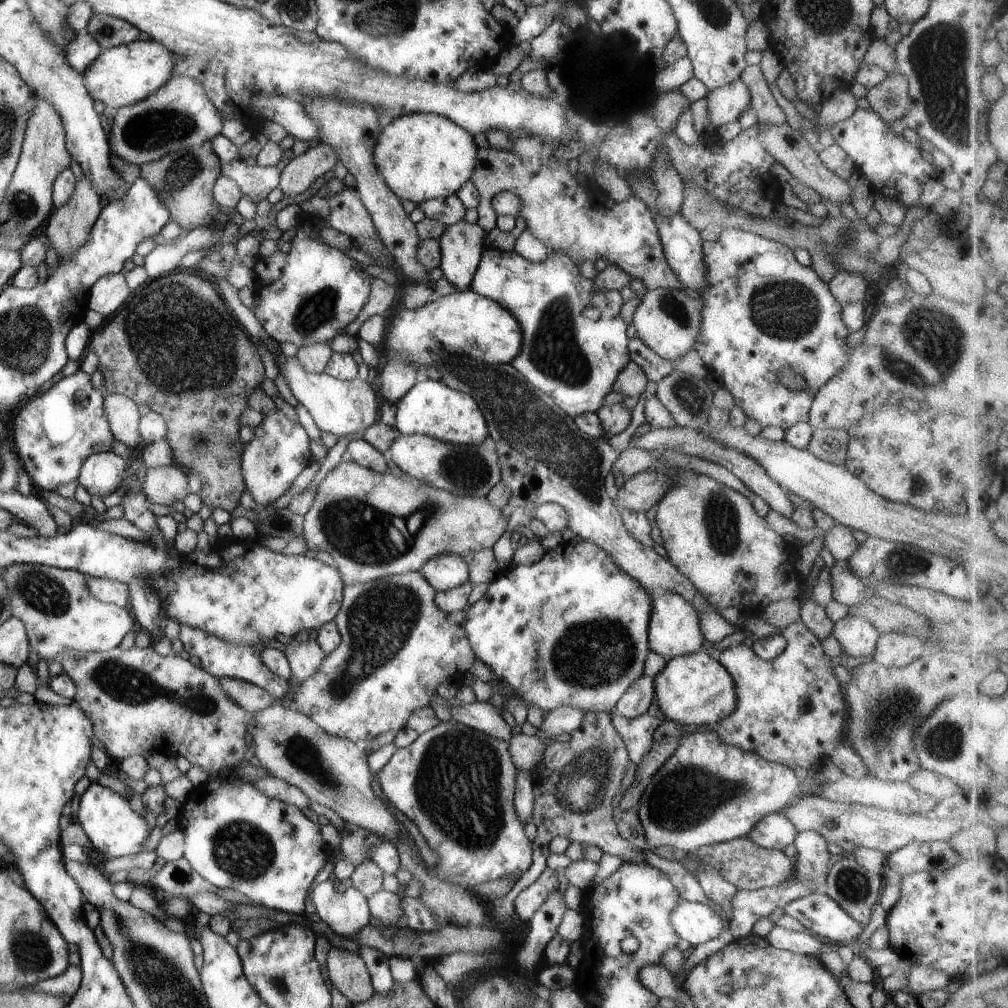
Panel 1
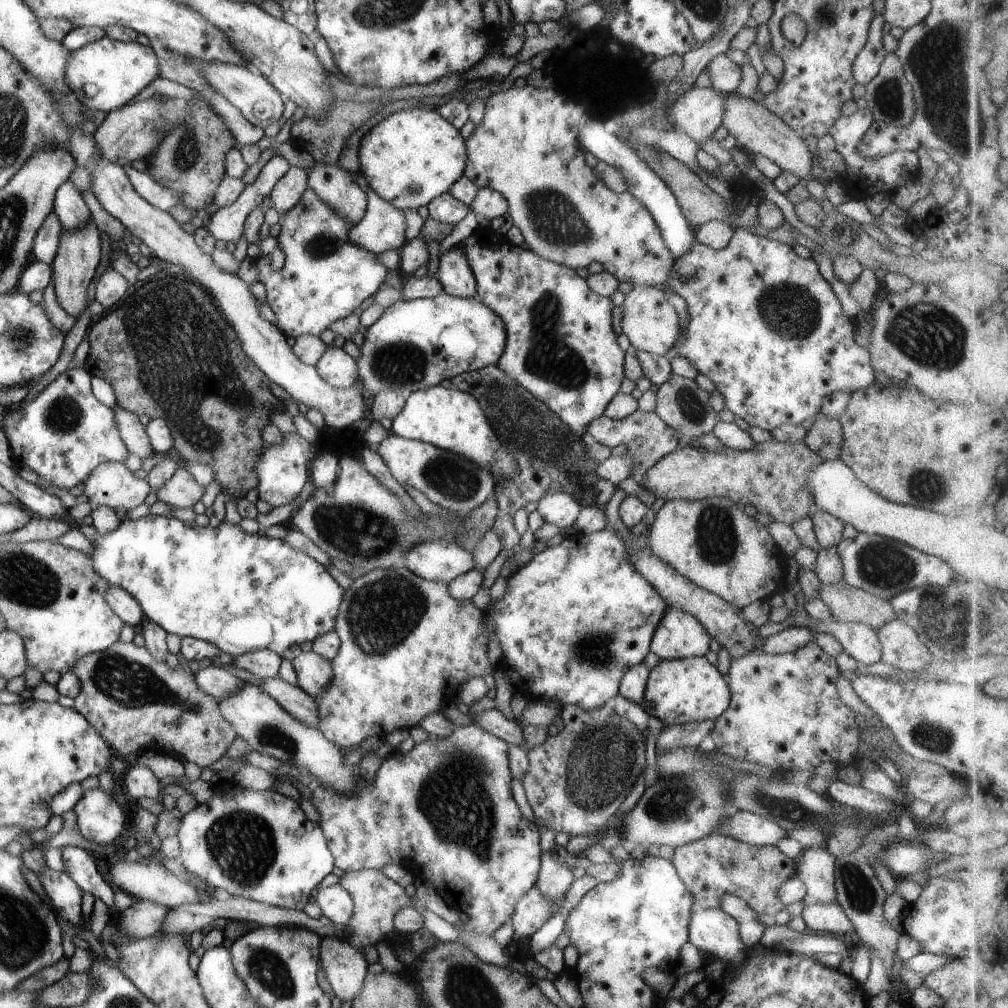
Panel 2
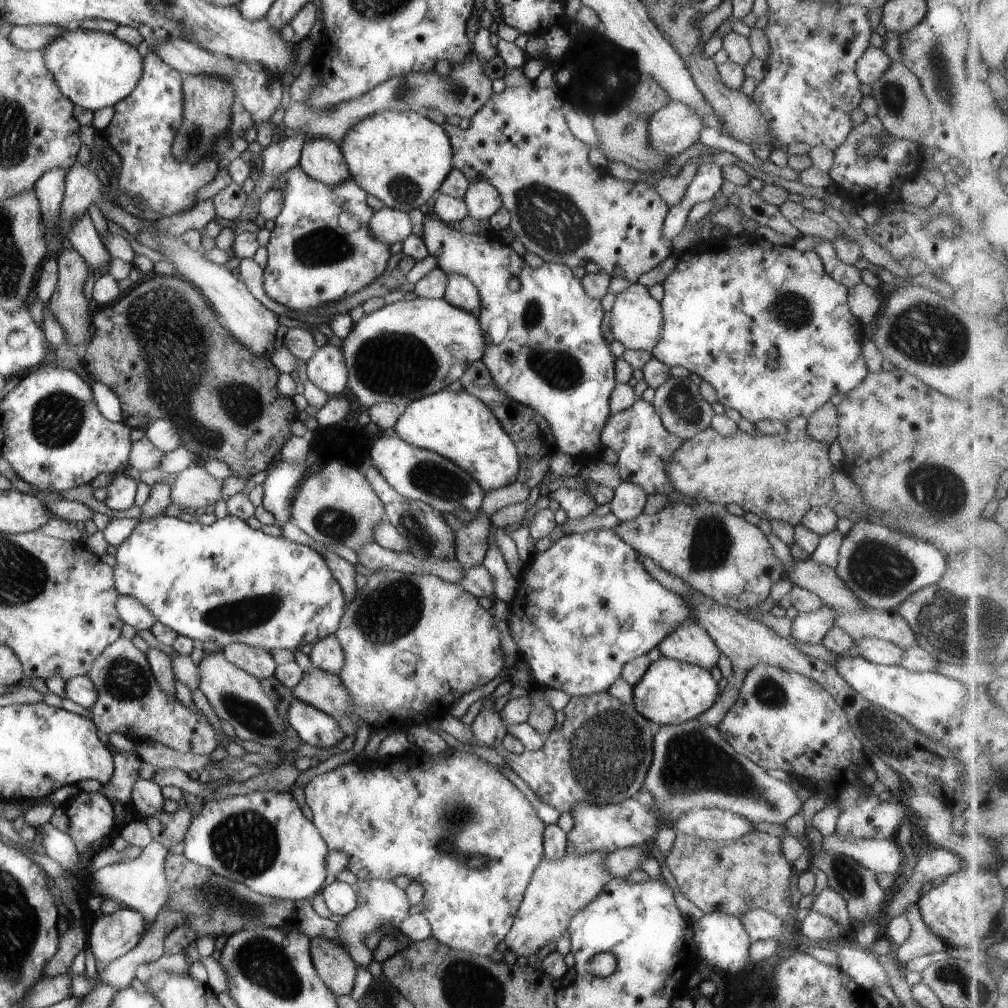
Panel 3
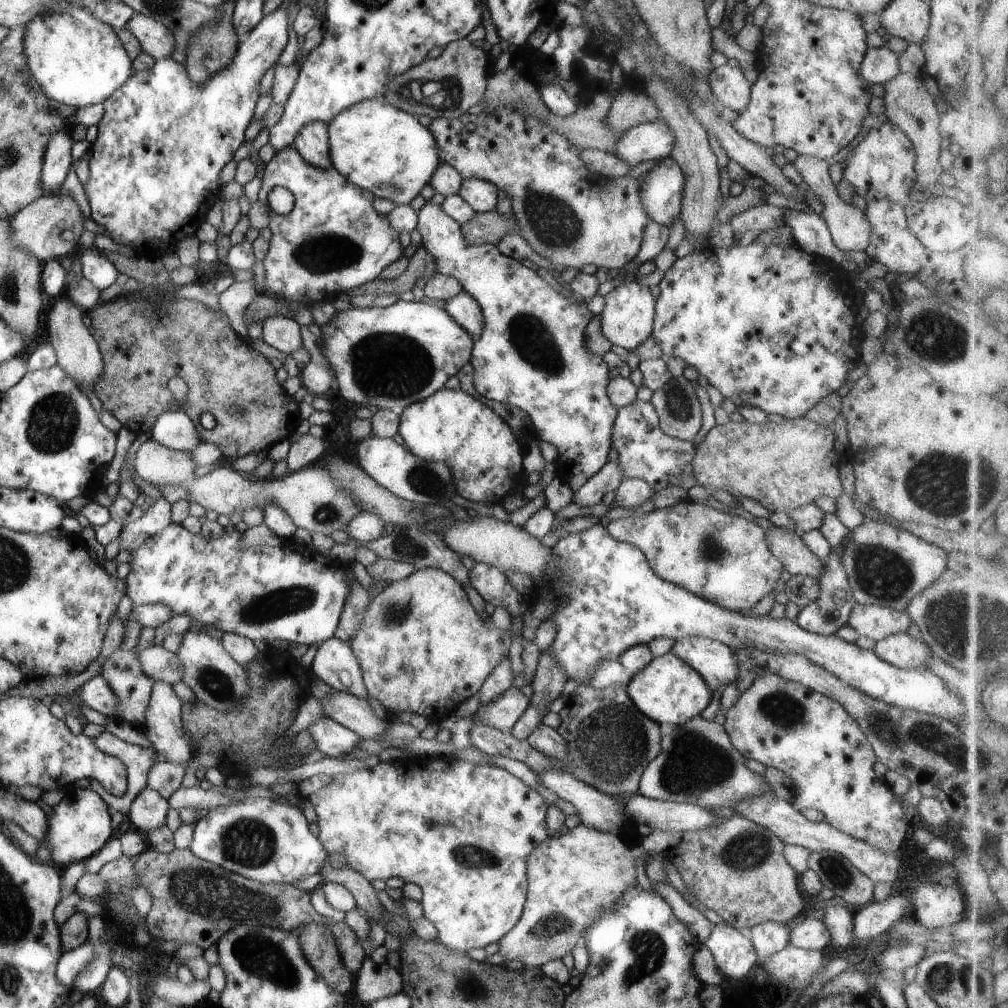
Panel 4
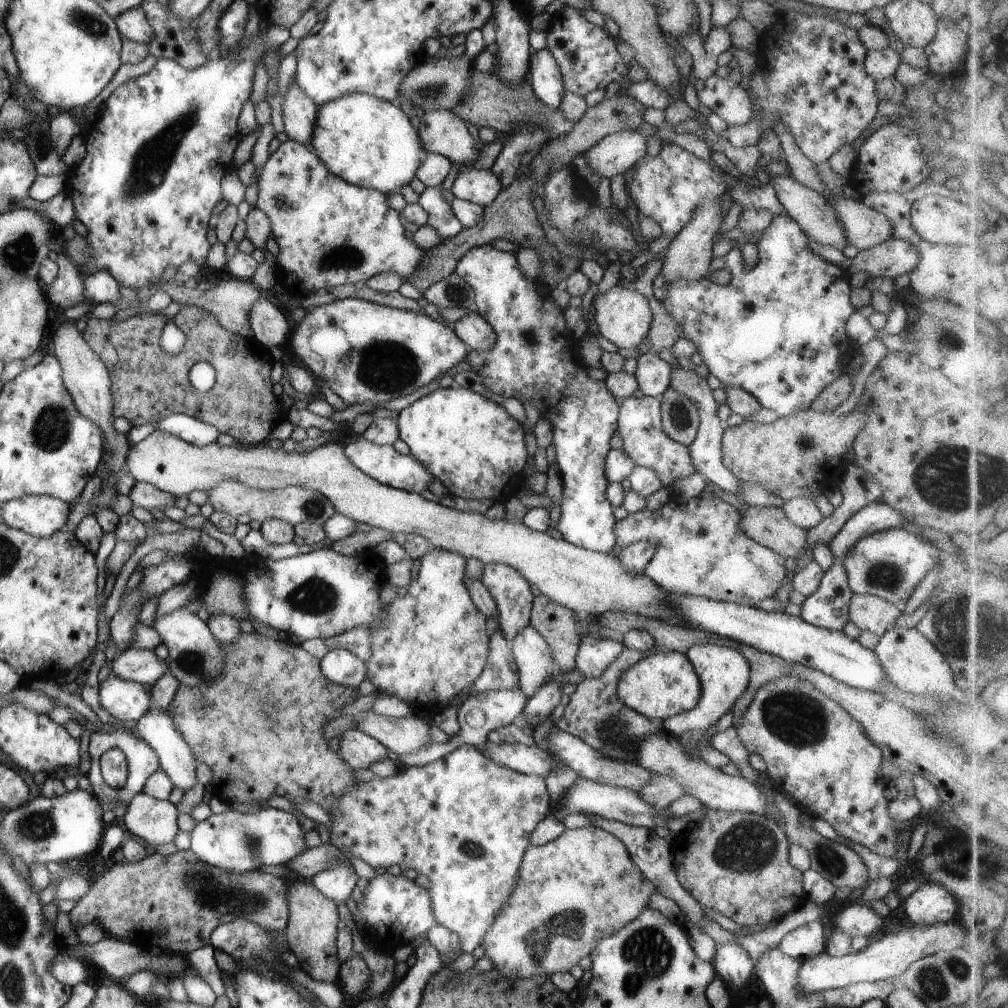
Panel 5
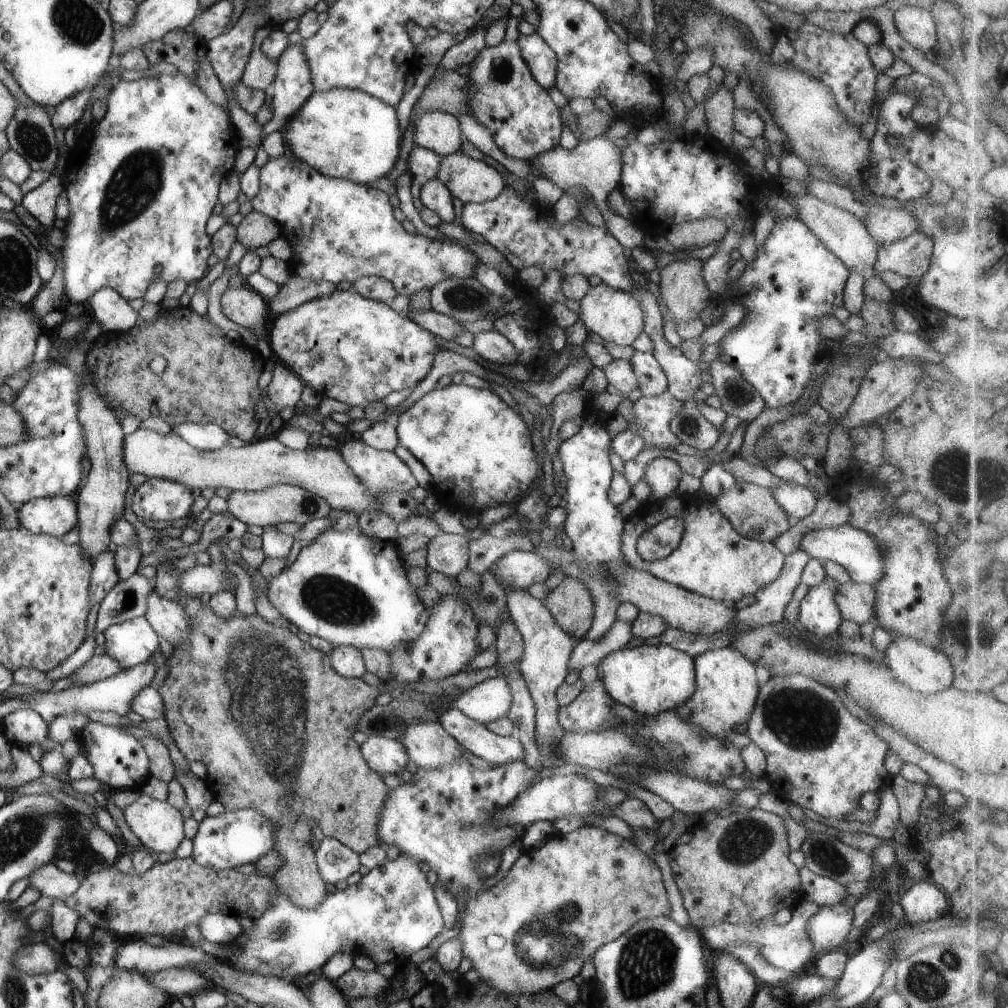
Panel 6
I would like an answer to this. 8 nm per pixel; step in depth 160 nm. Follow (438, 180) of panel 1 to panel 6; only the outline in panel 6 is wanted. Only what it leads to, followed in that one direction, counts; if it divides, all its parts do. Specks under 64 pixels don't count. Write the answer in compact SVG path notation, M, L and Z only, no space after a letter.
M332 88L327 91L313 91L302 108L285 124L284 143L298 159L307 162L315 171L327 177L344 179L359 185L367 185L385 177L398 160L403 136L400 134L396 108L366 94L349 88Z

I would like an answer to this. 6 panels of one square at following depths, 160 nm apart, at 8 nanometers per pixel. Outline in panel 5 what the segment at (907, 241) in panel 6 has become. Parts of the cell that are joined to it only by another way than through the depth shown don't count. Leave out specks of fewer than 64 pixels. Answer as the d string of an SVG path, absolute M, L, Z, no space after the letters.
M888 239L878 246L858 251L853 260L842 260L840 262L840 252L832 254L832 260L838 262L848 273L868 272L871 277L888 277L889 279L898 278L901 274L909 274L920 260L920 253L917 253L914 245L904 239Z

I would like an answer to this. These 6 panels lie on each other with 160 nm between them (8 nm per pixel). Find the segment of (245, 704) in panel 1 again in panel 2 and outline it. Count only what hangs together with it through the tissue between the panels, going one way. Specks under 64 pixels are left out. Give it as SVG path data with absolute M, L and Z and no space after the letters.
M214 665L200 670L198 674L194 675L194 680L198 684L198 688L208 694L208 696L214 696L214 698L220 700L220 698L228 698L230 694L236 694L244 688L244 683L236 676L233 676L231 672L224 668L215 667Z

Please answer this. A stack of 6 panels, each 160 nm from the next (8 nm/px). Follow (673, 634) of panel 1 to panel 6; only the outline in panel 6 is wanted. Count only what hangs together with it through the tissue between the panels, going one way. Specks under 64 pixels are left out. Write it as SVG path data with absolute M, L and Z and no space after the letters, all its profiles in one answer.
M730 646L705 652L693 658L693 663L694 694L676 711L713 735L738 733L738 726L751 719L759 693L755 664Z

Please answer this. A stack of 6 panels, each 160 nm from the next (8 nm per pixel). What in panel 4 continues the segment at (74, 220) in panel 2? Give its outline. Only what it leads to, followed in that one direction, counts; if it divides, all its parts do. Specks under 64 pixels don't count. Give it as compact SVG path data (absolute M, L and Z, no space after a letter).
M94 246L82 254L82 276L89 280L100 291L116 282L117 268Z

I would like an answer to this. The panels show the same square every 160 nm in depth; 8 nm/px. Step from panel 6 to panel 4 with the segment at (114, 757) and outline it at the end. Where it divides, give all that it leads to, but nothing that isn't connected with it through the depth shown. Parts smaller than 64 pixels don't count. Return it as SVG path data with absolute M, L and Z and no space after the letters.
M106 730L98 737L93 738L93 741L103 753L117 756L126 765L128 790L121 797L117 797L106 788L97 785L95 780L90 781L88 788L101 794L112 812L120 812L123 816L128 816L128 813L132 810L134 799L147 788L149 770L161 758L152 747L130 744Z

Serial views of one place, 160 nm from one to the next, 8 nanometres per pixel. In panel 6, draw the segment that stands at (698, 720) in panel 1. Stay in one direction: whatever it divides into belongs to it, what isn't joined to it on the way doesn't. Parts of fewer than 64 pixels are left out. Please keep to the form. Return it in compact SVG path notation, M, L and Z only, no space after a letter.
M667 644L624 647L607 654L600 664L606 692L620 704L628 706L641 717L676 710L695 691L693 658Z

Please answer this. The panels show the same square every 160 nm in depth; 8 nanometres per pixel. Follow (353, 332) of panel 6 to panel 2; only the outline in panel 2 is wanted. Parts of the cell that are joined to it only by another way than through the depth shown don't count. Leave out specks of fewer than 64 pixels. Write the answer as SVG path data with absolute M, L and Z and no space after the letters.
M446 293L427 299L400 299L363 334L357 380L372 396L389 389L403 390L408 395L456 375L495 365L506 346L504 323L491 308L476 299Z

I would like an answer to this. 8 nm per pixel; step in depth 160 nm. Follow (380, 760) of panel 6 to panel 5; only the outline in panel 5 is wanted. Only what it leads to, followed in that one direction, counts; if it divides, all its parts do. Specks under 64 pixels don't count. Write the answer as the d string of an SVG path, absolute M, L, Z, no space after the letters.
M358 729L342 733L340 756L356 771L388 757L388 748L374 737Z

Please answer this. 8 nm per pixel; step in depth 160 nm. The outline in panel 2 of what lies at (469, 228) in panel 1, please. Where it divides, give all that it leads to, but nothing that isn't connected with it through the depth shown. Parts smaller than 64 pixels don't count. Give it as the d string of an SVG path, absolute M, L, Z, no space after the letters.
M454 246L440 256L437 273L444 293L463 299L478 300L477 284L469 268L462 246Z

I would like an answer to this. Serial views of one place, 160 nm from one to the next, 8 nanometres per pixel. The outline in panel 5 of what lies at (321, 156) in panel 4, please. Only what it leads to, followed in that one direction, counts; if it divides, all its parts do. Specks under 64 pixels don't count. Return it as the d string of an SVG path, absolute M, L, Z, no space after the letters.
M295 80L291 82L284 95L282 116L283 131L288 138L310 147L311 136L316 126L316 118L318 118L318 106L303 93Z

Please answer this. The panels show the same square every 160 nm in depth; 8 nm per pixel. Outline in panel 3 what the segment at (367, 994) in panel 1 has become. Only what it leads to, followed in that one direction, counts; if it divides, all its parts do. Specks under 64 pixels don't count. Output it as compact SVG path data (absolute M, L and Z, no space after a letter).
M314 937L310 939L310 954L318 976L330 990L337 996L352 992L357 964L342 944Z

